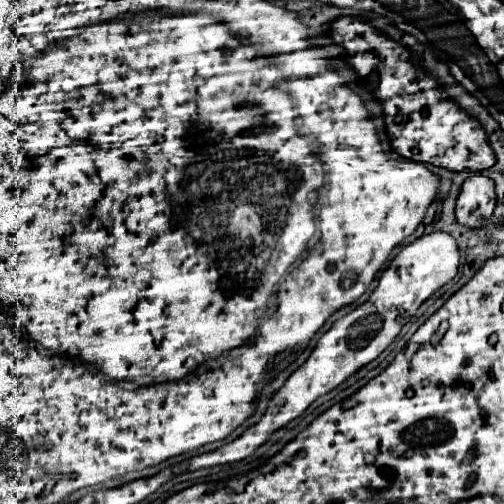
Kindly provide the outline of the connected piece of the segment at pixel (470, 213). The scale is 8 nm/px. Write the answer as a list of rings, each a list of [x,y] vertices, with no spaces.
[[[472,174],[464,180],[456,200],[456,220],[468,228],[484,226],[496,206],[494,182],[482,174]]]

